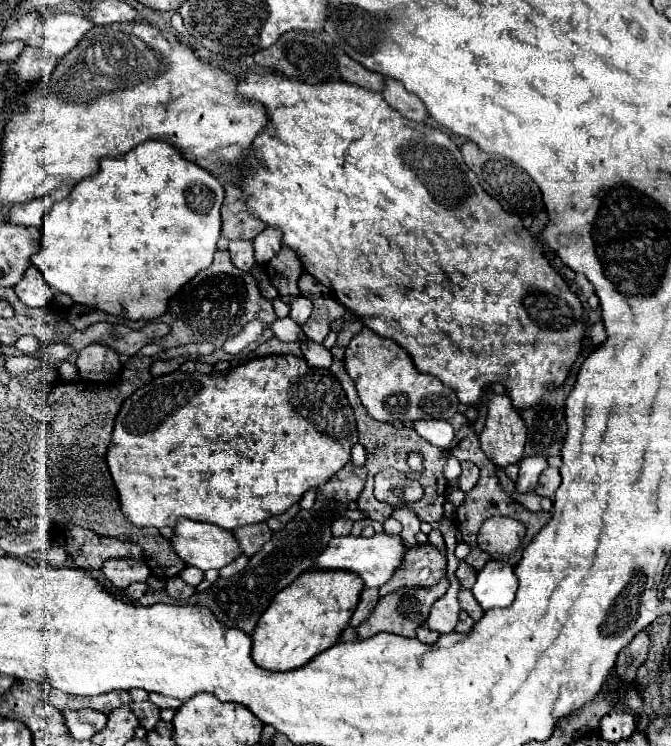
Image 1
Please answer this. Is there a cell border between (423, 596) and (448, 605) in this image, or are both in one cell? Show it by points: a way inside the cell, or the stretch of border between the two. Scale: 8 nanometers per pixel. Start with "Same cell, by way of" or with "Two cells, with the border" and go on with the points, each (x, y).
Two cells, with the border (426, 625), (434, 603), (448, 592), (450, 580)

